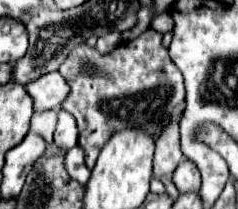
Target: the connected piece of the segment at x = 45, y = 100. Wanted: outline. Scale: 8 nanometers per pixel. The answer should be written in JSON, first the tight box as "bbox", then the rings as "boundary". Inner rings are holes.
{"bbox":[25,71,69,109],"boundary":[[[57,71],[27,83],[25,89],[33,97],[35,109],[57,109],[69,95],[69,85]]]}

